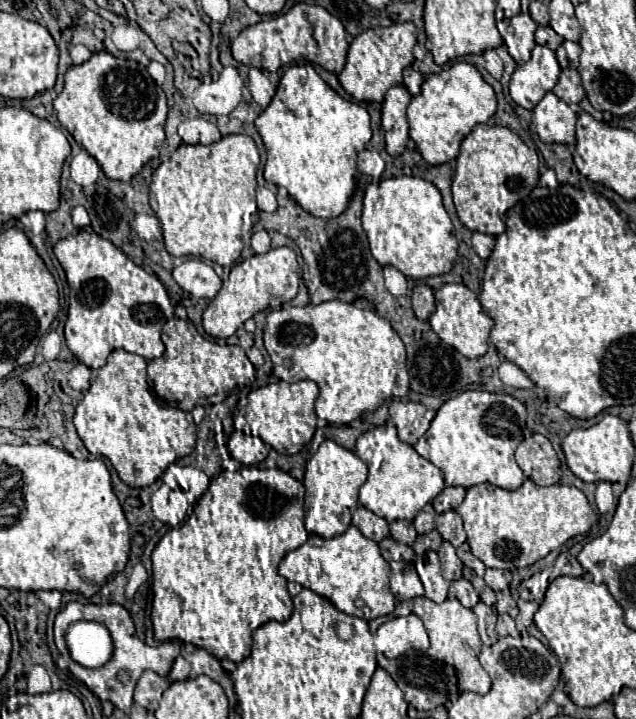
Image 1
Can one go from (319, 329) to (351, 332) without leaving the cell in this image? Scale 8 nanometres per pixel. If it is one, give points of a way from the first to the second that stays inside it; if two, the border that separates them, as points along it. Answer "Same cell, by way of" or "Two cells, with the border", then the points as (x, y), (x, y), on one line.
Same cell, by way of (335, 329)

